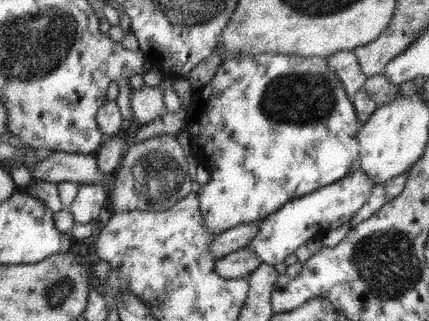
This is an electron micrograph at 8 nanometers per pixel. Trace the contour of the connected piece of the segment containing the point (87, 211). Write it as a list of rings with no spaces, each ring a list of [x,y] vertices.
[[[82,184],[78,194],[67,209],[78,225],[89,224],[103,216],[109,201],[108,187],[101,184]]]

